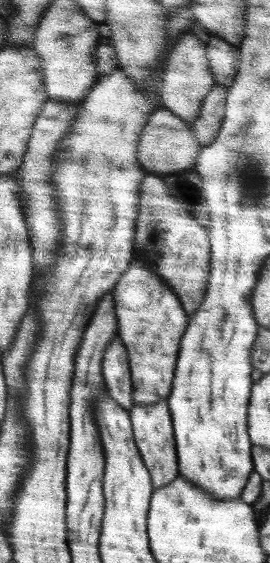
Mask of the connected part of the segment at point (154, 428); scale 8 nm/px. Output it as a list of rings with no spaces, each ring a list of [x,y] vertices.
[[[161,399],[151,405],[136,405],[131,411],[131,417],[134,422],[138,446],[143,453],[147,467],[151,469],[154,490],[159,489],[159,487],[166,487],[167,484],[173,483],[173,480],[178,478],[176,443],[170,405],[167,404],[167,399]]]

